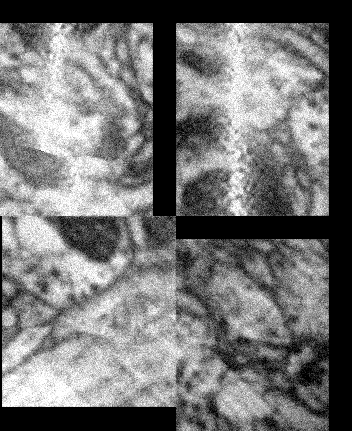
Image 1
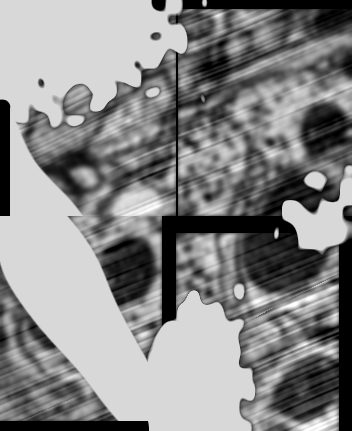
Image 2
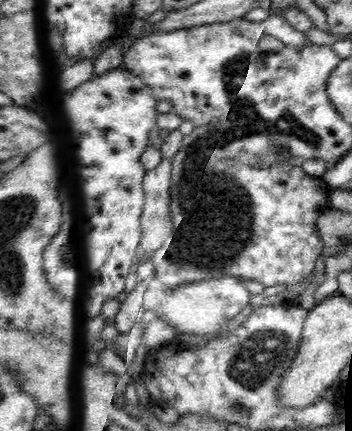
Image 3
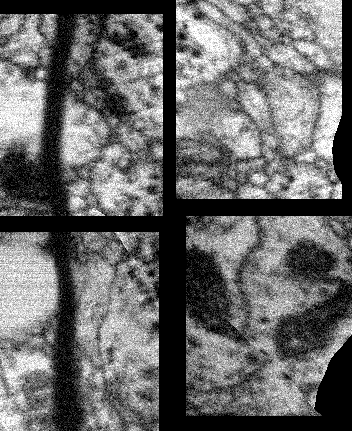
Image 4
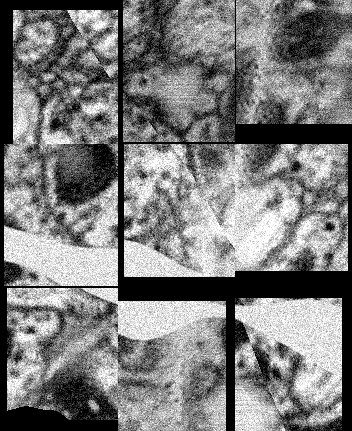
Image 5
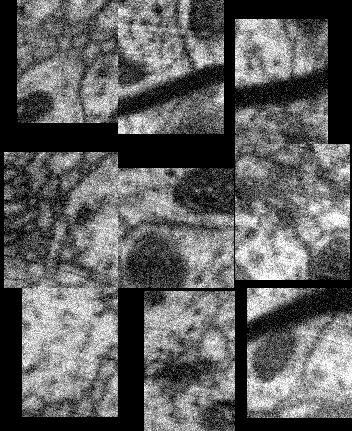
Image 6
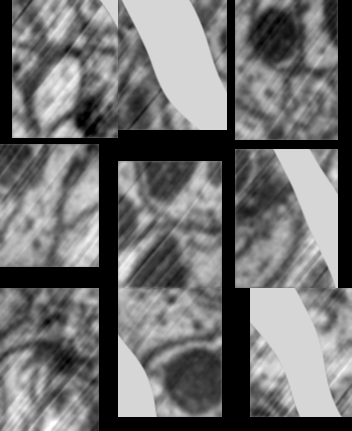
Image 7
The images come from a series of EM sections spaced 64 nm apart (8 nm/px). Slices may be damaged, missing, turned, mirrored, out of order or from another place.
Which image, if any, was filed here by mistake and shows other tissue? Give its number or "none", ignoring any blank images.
7

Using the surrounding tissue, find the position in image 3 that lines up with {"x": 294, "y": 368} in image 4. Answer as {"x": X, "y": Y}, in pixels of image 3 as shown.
{"x": 9, "y": 315}

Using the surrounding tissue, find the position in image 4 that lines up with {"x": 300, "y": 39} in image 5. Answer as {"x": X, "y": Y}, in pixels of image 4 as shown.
{"x": 39, "y": 185}

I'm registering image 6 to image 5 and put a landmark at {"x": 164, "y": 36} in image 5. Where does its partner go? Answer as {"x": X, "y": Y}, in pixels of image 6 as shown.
{"x": 95, "y": 400}

